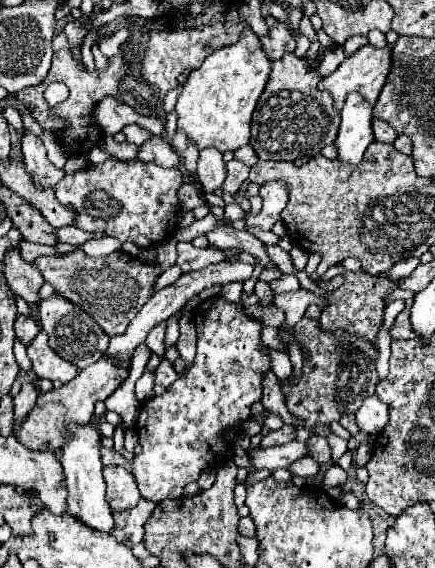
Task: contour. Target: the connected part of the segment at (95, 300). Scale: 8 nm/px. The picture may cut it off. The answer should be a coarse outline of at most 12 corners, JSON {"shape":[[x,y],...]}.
{"shape":[[75,249],[33,263],[57,295],[85,309],[109,337],[153,295],[177,259],[157,267],[123,251],[95,259]]}

